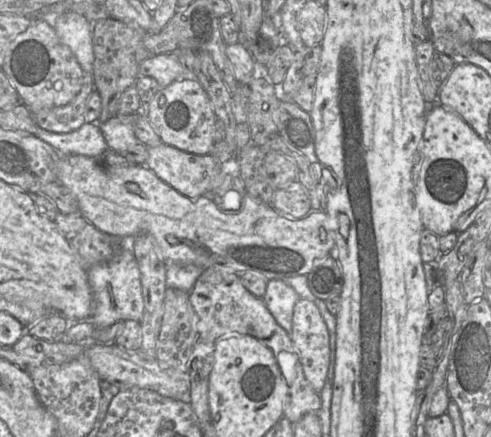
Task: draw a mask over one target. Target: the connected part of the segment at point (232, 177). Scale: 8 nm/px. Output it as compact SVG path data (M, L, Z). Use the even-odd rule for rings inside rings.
M236 156L221 165L220 174L213 180L213 189L209 194L217 207L226 214L235 214L238 210L227 210L224 207L223 197L230 191L237 191L241 196L241 206L246 195L246 188L238 173ZM235 170L237 171L235 173Z

